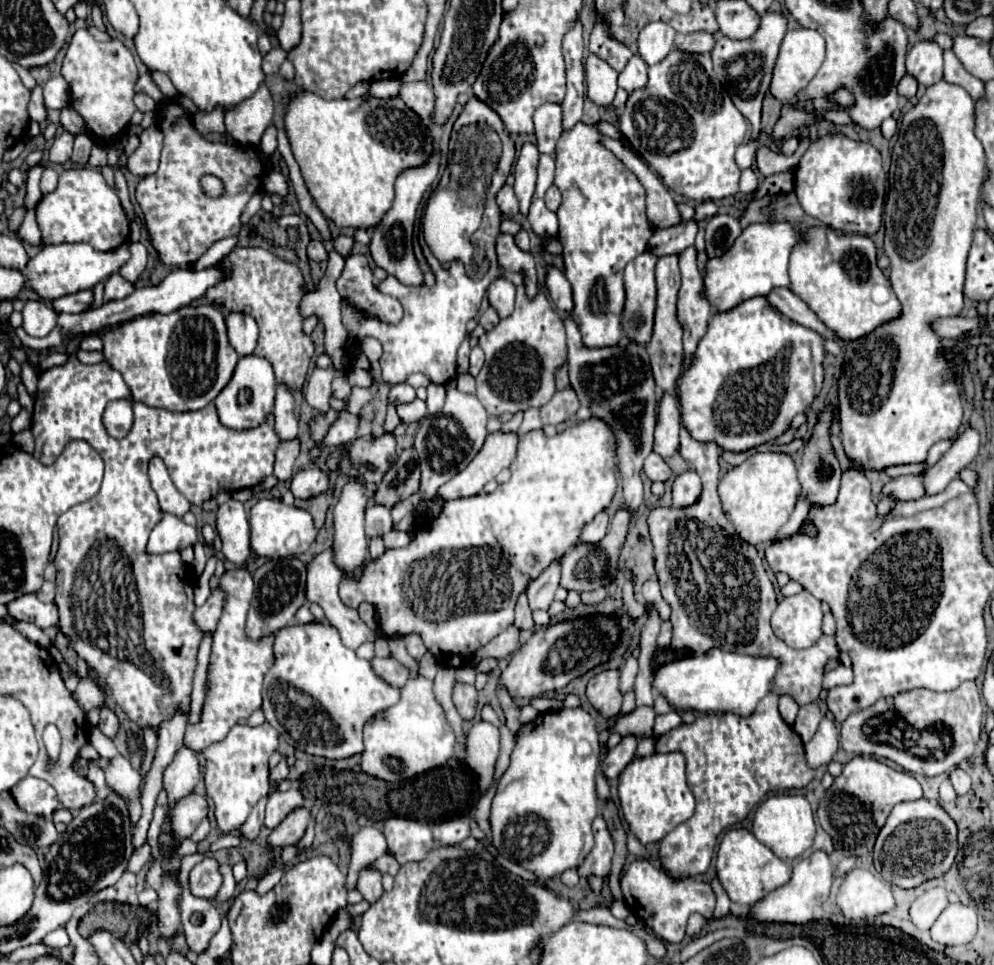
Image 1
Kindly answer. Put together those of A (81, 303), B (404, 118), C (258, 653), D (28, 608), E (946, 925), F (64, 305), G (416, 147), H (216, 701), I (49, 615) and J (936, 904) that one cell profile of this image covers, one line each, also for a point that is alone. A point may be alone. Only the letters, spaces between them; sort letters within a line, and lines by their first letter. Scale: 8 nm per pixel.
A F
B G
C H
D I
E
J

